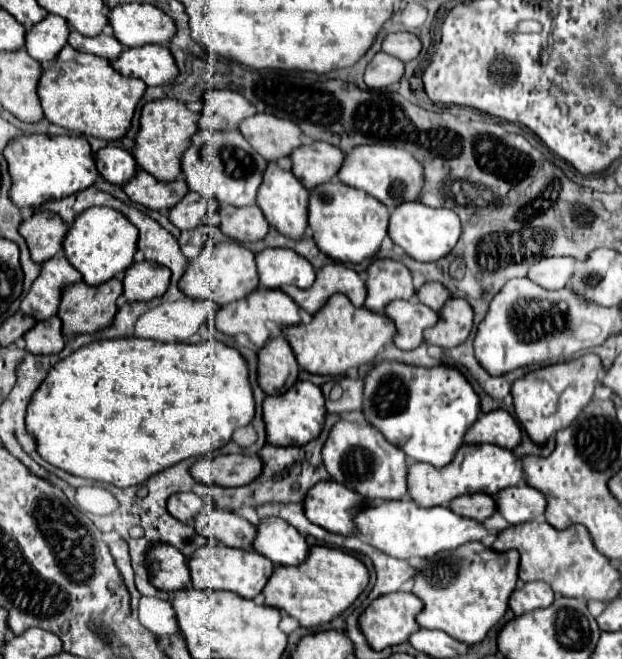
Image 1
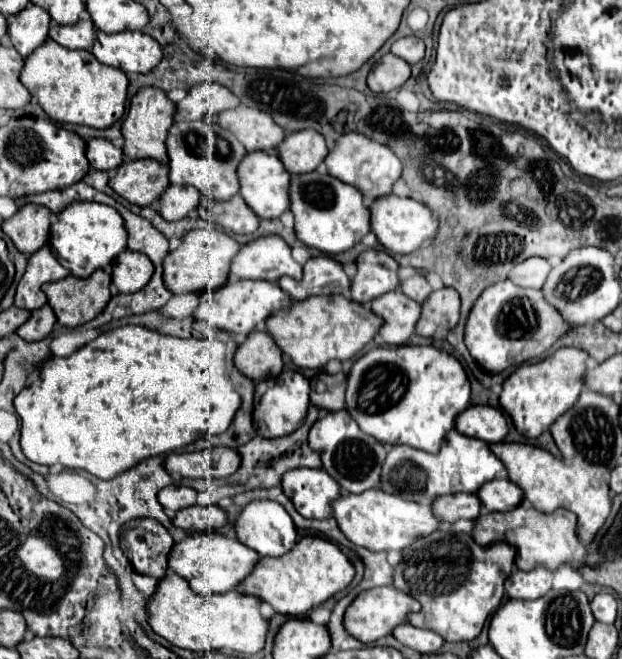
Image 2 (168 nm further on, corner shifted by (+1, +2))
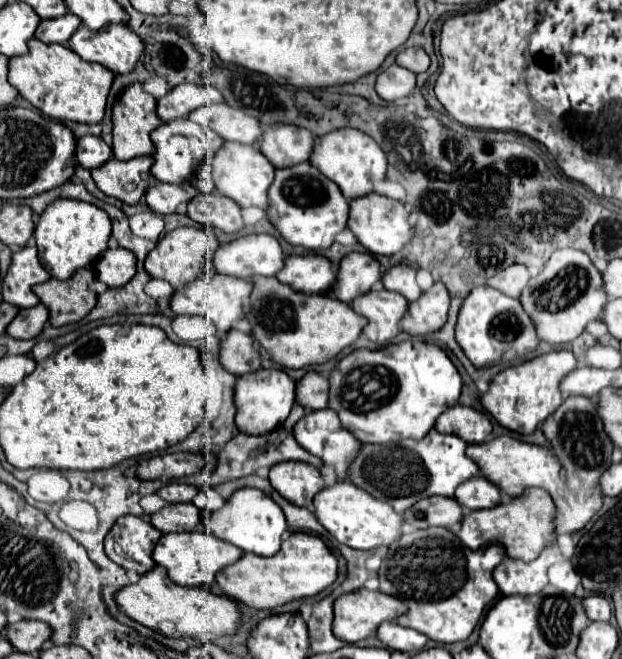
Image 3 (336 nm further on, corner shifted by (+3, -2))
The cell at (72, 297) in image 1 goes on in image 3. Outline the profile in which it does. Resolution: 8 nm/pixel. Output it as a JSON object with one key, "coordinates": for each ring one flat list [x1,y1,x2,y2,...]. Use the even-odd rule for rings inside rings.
{"coordinates":[[92,267,78,269,70,279,58,281,48,279,40,285,34,285,32,291,40,299,42,305,46,305,50,313,50,325,62,327,68,323,80,321,98,301,96,291,92,289,96,275]]}

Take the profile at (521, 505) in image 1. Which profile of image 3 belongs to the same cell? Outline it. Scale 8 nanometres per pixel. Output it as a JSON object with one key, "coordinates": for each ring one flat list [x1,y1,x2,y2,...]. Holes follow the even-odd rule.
{"coordinates":[[482,475,458,485,454,491,454,499,468,509,490,509,506,501,502,491]]}

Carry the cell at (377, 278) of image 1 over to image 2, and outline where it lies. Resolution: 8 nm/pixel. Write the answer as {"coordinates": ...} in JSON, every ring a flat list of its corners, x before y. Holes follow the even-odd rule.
{"coordinates":[[364,251,358,259,358,273,352,279,352,299,358,303,374,301,376,297,400,287,398,263,386,251]]}

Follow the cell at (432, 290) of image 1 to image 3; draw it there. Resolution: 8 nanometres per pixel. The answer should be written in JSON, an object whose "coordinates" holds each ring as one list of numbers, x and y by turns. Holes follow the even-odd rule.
{"coordinates":[[394,265,382,275,382,285,388,291,404,295,408,301,416,301,422,295,422,289,416,283,416,269,410,265]]}

